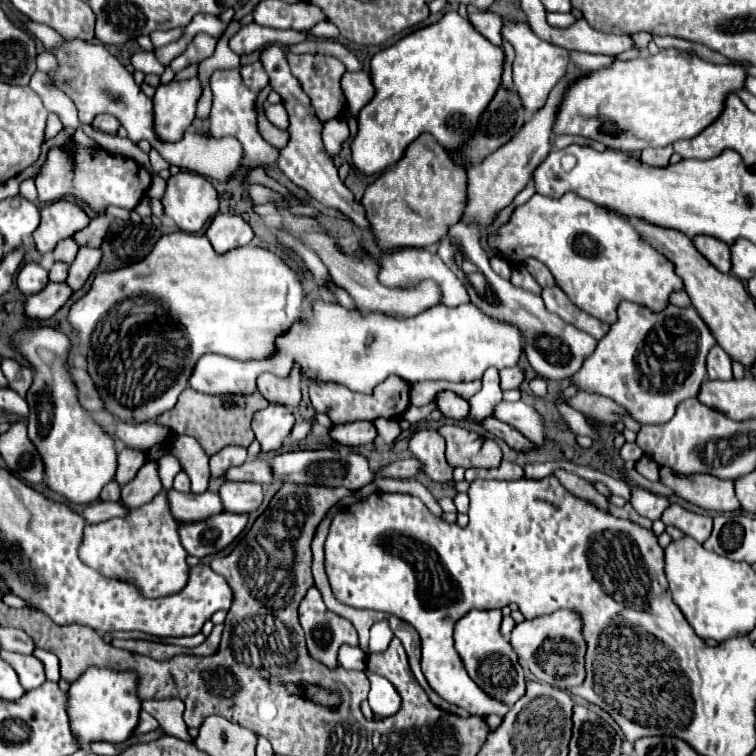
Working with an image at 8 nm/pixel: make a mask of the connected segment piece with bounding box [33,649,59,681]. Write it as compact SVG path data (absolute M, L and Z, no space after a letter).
M35 649L33 655L43 661L47 679L49 681L59 681L59 659L57 659L57 655L53 655L51 651L45 651L45 649Z

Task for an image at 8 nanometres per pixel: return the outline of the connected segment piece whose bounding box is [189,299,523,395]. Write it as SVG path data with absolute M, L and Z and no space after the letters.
M315 301L313 303L313 315L309 321L303 325L297 323L291 327L289 333L281 335L277 339L277 355L271 359L249 359L249 361L239 361L223 355L203 355L203 359L197 361L193 375L189 379L189 385L195 391L207 393L207 395L221 395L221 393L251 393L255 391L255 379L271 371L277 377L287 377L291 373L293 365L299 365L301 371L309 379L319 379L319 381L337 381L341 385L347 385L351 391L357 393L371 393L375 385L385 381L389 375L399 375L407 383L415 381L429 381L429 379L445 379L445 381L473 381L481 379L485 369L497 367L513 367L519 363L519 357L523 353L523 335L521 331L501 319L493 319L479 311L473 303L459 305L459 307L443 307L435 305L415 319L391 319L387 315L379 313L369 313L363 317L359 311L347 311L341 305L331 305L325 301Z

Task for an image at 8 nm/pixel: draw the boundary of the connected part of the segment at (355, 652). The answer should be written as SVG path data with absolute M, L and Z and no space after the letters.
M343 645L343 647L339 647L339 665L343 665L345 669L365 671L365 667L367 667L367 655L359 647Z

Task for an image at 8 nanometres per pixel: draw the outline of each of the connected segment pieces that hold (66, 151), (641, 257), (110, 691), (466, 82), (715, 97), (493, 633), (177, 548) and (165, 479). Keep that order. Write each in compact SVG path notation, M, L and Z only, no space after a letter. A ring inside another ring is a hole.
M69 135L65 145L49 149L47 161L39 171L35 183L41 203L53 203L73 195L83 203L87 201L95 211L103 211L109 205L135 209L135 205L141 201L141 197L151 185L151 173L135 159L113 155L101 147L83 147L75 143L73 135ZM85 163L91 163L91 167L85 169Z
M571 191L559 199L549 199L535 193L525 205L515 209L509 223L503 225L499 229L499 235L495 239L489 239L489 243L497 253L513 261L525 261L527 257L535 257L545 263L557 277L557 285L577 307L609 325L615 323L617 307L621 301L633 301L653 311L663 311L667 307L669 295L683 289L683 281L677 277L675 265L665 255L655 251L645 239L641 239L635 227L627 221L627 217L621 217L613 209L591 203L589 199L583 199Z
M89 667L69 689L69 717L71 727L81 745L93 741L123 743L127 741L139 723L141 699L137 697L137 673L115 671L103 667Z
M457 11L445 13L441 21L429 27L421 27L389 49L375 53L375 57L371 59L371 79L377 93L359 113L359 131L351 145L353 165L367 175L383 171L395 165L403 157L407 145L417 139L415 135L421 133L435 135L435 139L449 151L457 151L459 147L463 147L467 137L471 137L471 133L475 131L479 115L489 105L489 99L495 95L501 83L503 63L503 49L487 41L471 25L471 21L461 17Z
M673 47L645 59L639 57L633 61L615 61L611 69L591 71L591 75L581 77L575 81L575 85L571 85L557 113L553 133L581 135L617 151L643 151L645 147L665 147L679 139L693 139L721 115L727 95L745 89L747 77L747 69L739 63L717 65L701 59L697 53L687 53Z
M471 609L455 623L455 649L459 651L469 677L491 697L513 705L525 693L525 677L523 667L519 665L519 657L513 647L501 637L501 611L499 609Z
M163 489L147 505L131 511L131 515L127 519L109 519L109 521L103 521L103 523L87 525L83 529L83 543L79 545L79 557L83 559L83 563L97 569L105 577L129 579L129 581L137 583L145 597L165 597L165 595L171 595L175 591L181 591L185 587L185 583L187 583L187 571L189 571L189 565L185 561L187 551L179 543L177 519L169 511L165 493L167 491Z
M165 454L157 460L159 476L165 489L171 489L175 475L181 471L181 465L173 454Z

